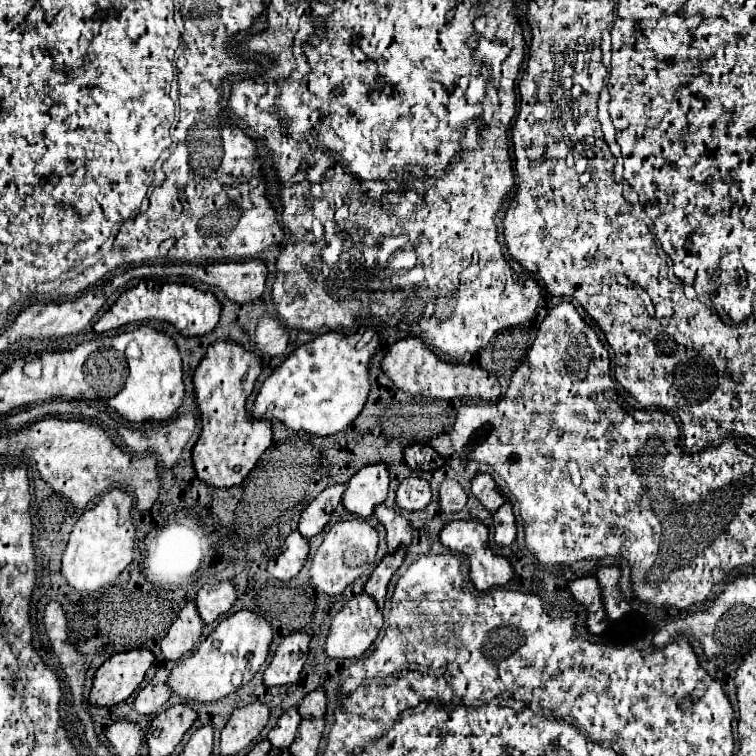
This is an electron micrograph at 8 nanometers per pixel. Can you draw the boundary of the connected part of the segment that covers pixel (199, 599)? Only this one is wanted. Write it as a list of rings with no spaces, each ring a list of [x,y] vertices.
[[[230,581],[204,585],[196,595],[196,609],[204,625],[212,625],[222,613],[228,613],[236,601],[236,589]]]

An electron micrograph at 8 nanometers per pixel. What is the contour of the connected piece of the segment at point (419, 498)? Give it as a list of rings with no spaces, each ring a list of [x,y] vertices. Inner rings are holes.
[[[408,477],[398,485],[396,491],[396,505],[400,509],[406,511],[416,511],[416,509],[424,509],[432,499],[430,493],[430,485],[424,479],[416,479],[416,477]]]

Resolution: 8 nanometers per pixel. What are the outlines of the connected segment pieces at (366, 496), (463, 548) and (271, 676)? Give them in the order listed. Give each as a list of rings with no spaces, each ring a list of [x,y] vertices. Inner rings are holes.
[[[382,463],[368,465],[350,479],[348,489],[344,491],[344,497],[342,497],[342,505],[350,513],[366,519],[372,515],[372,509],[378,503],[384,503],[388,495],[388,483],[390,483],[390,477]]]
[[[452,521],[440,531],[440,543],[456,553],[462,553],[470,565],[470,581],[478,591],[486,591],[490,587],[500,587],[512,579],[512,565],[506,557],[496,557],[488,547],[488,529],[476,521]]]
[[[292,633],[284,637],[284,641],[278,645],[270,665],[264,671],[264,685],[276,687],[276,685],[290,685],[296,683],[302,671],[302,665],[308,657],[308,643],[310,637],[306,633]]]

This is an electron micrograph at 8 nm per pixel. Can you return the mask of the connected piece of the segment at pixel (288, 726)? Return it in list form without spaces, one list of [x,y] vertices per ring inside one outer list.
[[[290,707],[288,711],[284,711],[284,713],[278,717],[276,725],[274,725],[274,727],[270,729],[270,733],[268,733],[268,741],[272,743],[272,747],[288,749],[290,743],[294,741],[298,723],[300,723],[300,715],[298,715],[296,707]]]

